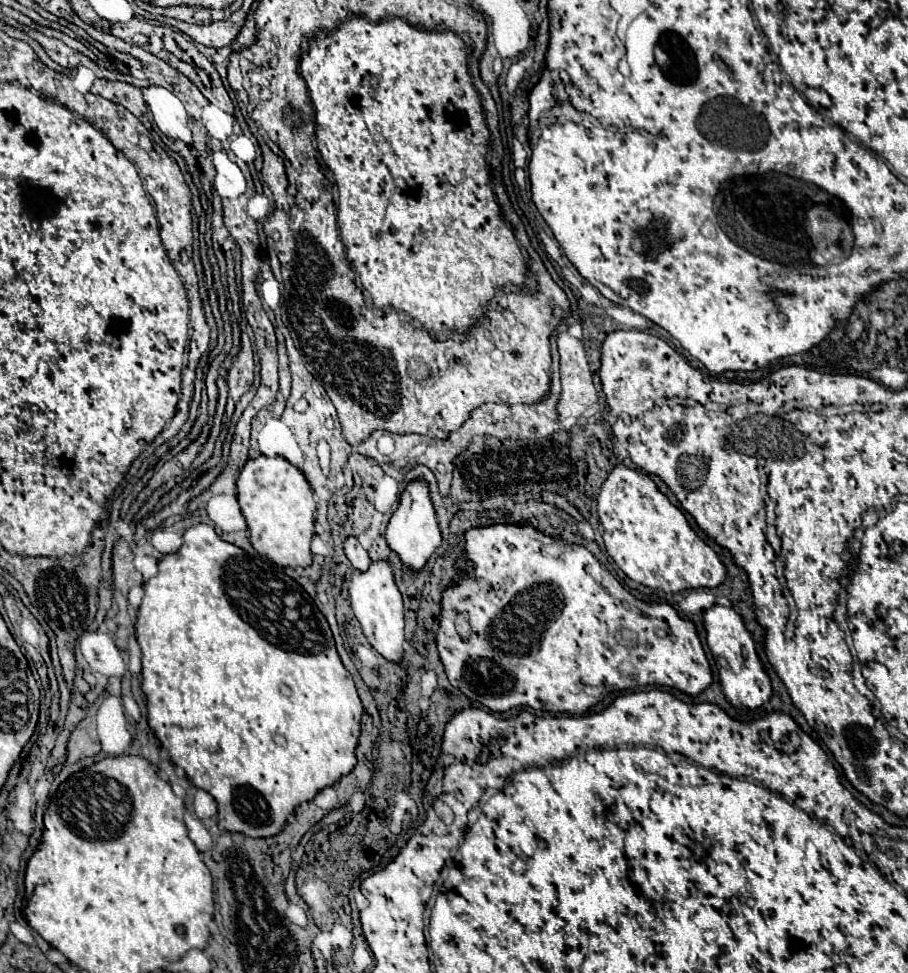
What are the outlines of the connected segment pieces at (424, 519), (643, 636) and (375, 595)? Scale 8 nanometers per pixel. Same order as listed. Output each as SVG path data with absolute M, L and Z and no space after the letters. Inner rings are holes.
M413 481L401 495L397 511L391 515L387 533L385 533L387 545L391 551L395 551L403 563L405 569L411 573L423 571L429 557L435 553L435 549L441 545L441 531L435 519L435 509L429 499L429 487L425 481Z
M491 525L481 529L469 529L465 533L465 555L469 561L475 563L473 571L457 581L455 587L445 589L443 593L443 609L441 609L441 625L437 631L437 649L441 655L441 663L445 667L447 679L455 689L459 689L463 695L467 695L473 703L483 703L489 711L505 713L515 707L531 707L535 711L551 711L551 713L573 713L581 715L591 707L591 701L601 701L605 693L623 692L647 687L647 685L663 685L663 687L675 687L687 695L699 695L705 691L711 681L711 667L705 657L703 645L697 637L697 629L689 619L683 619L677 615L677 611L667 603L645 603L635 599L629 591L625 591L619 581L581 545L571 545L561 539L553 539L543 535L541 531L533 529L531 525ZM457 613L467 613L473 635L469 641L463 641L455 631L455 617ZM659 631L667 631L665 637L659 637Z
M385 561L371 563L369 571L365 571L365 573L353 571L353 581L351 581L351 587L349 587L349 595L351 595L353 613L355 613L361 629L363 629L363 635L371 643L371 647L381 657L385 657L387 661L401 663L403 643L405 643L405 635L403 635L403 599L401 599L399 589L395 587L389 563L385 563Z

